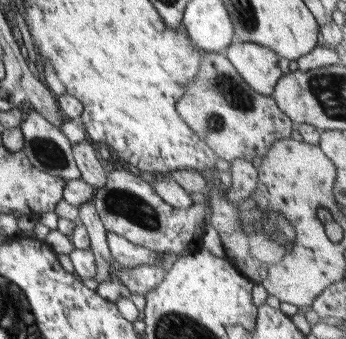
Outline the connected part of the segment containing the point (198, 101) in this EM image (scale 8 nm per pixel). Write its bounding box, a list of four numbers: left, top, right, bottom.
[177,52,294,163]

